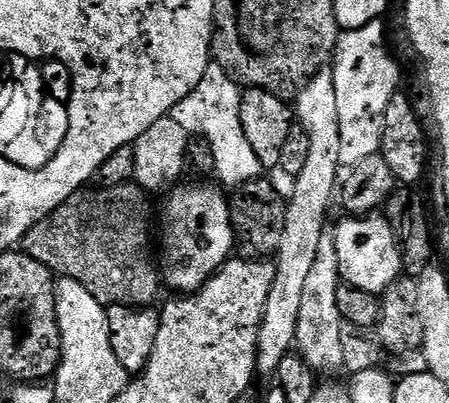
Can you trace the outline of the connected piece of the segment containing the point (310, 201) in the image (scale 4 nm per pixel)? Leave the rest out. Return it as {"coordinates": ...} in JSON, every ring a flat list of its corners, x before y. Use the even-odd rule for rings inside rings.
{"coordinates":[[321,73,296,96,294,100,294,119,299,130,308,138,310,158,302,168,302,173,291,184,292,204,284,209,284,228,280,249,274,256,276,276,266,303,266,313,258,333,256,350,256,369,261,376,275,376,282,357,286,357,296,341,298,329,298,309,301,308,302,289,309,270,313,268,314,257,320,240,326,235,324,222,328,219,328,206,333,206,338,191,338,176,342,168,338,159,339,129,337,100,331,74]]}

